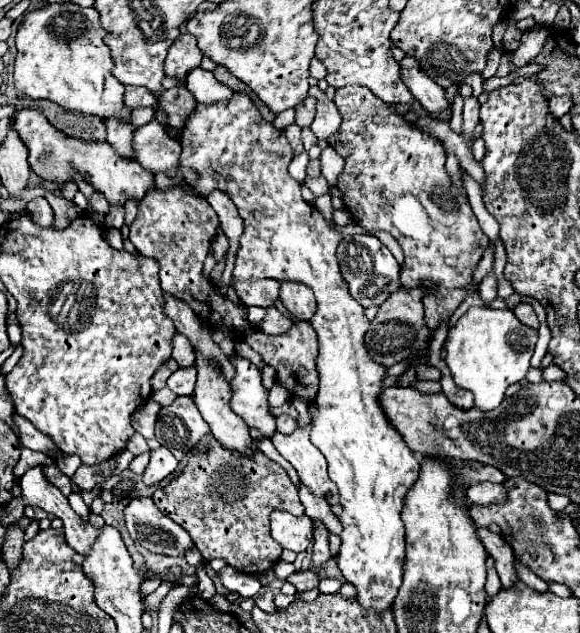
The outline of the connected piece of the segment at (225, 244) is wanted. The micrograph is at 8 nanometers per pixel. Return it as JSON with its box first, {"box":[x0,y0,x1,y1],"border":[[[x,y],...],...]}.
{"box":[211,232,229,260],"border":[[[219,232],[219,234],[211,240],[211,250],[215,252],[215,258],[221,260],[223,254],[227,252],[227,248],[229,248],[229,238],[227,238],[223,232]]]}

